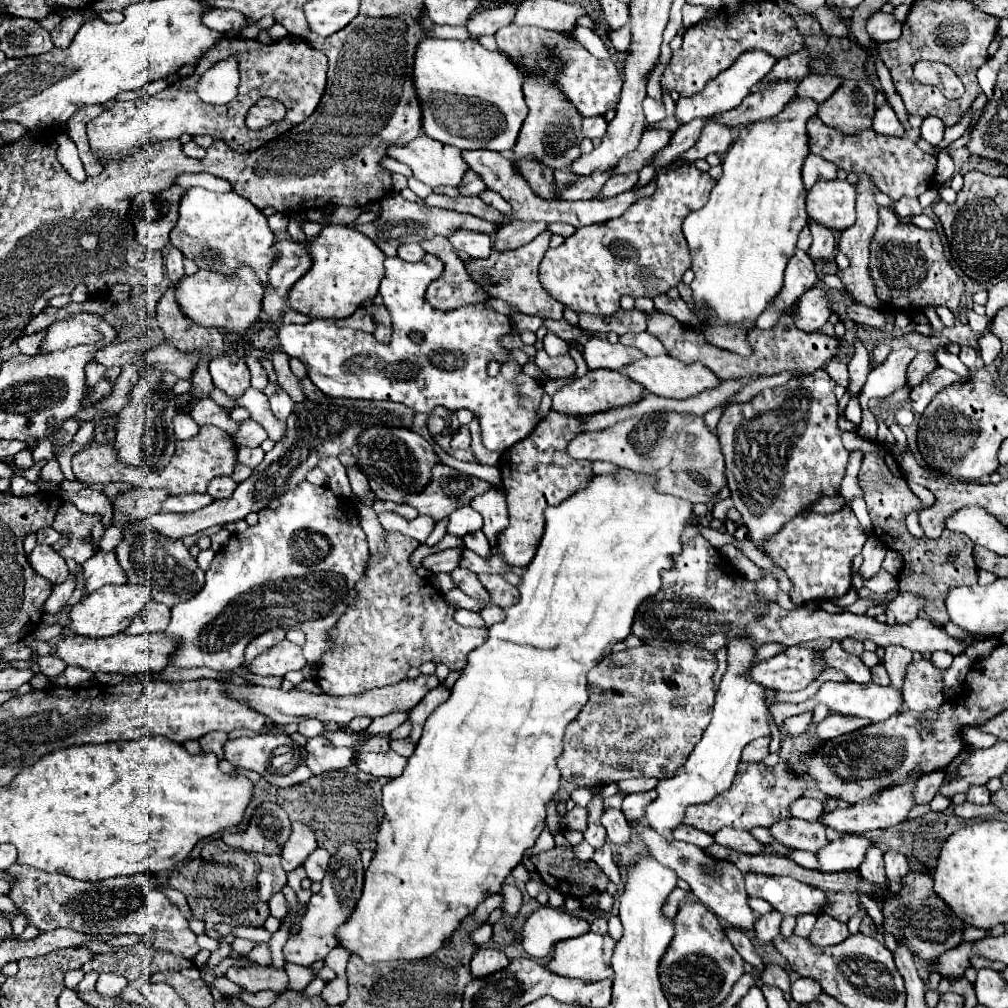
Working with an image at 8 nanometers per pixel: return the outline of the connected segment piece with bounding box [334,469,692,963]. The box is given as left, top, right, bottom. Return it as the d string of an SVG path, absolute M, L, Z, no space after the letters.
M620 469L618 475L596 475L586 489L578 491L558 507L546 509L546 531L542 537L542 547L538 547L532 563L528 565L528 573L524 573L520 583L520 601L506 611L506 619L502 623L492 625L490 637L484 645L474 649L468 655L468 665L462 671L462 677L452 687L452 695L446 703L442 703L432 717L428 717L424 725L424 733L420 737L420 743L416 745L416 751L408 759L408 767L398 779L390 779L382 789L382 807L384 807L384 819L380 823L380 831L376 837L376 851L370 861L370 867L366 869L364 879L364 891L354 907L354 913L350 915L350 921L346 925L338 927L338 945L344 947L350 955L360 957L366 963L382 963L382 961L394 961L394 959L422 959L434 951L438 951L448 939L454 929L462 923L464 917L476 911L476 907L488 897L502 889L504 879L510 875L510 871L520 863L524 851L536 843L544 829L546 819L546 803L556 795L560 787L560 771L556 767L556 757L562 753L562 739L564 729L574 717L580 713L580 709L588 701L588 687L586 687L586 673L598 665L602 657L608 657L612 653L612 647L618 641L624 641L624 637L630 635L630 627L636 615L638 605L648 597L658 593L662 579L660 573L664 569L670 569L670 557L674 553L682 551L680 535L686 527L686 519L692 513L692 503L684 501L680 497L672 495L660 495L654 493L654 479L644 477L626 469Z

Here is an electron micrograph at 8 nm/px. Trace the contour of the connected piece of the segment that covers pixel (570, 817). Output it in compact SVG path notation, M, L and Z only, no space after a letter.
M574 807L566 813L564 817L564 823L568 829L576 829L576 831L584 831L586 829L586 819L588 819L588 813L584 807Z

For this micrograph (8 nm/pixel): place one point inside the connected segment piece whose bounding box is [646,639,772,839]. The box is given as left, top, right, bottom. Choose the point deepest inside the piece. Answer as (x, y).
(740, 714)

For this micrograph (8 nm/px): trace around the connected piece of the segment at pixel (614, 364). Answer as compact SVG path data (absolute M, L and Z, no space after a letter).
M592 337L584 345L582 355L590 369L604 367L604 369L612 369L612 371L620 371L626 365L630 365L630 361L638 361L638 357L644 357L644 353L634 347L624 347L622 343L612 345L602 337Z

